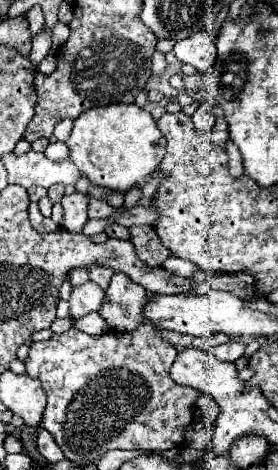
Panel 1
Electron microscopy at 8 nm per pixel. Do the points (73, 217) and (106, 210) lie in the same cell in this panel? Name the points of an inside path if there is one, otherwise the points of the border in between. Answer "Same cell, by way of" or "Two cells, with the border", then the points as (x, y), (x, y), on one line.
Two cells, with the border (89, 198), (87, 208), (87, 214), (89, 218)

